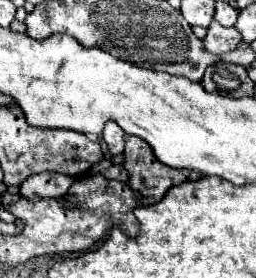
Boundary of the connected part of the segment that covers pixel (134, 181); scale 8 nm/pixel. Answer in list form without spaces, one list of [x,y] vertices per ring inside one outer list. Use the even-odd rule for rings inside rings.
[[[126,135],[126,147],[122,155],[124,169],[130,177],[128,185],[142,197],[138,199],[138,205],[154,205],[166,195],[170,187],[192,179],[190,171],[170,169],[168,165],[156,161],[154,153],[150,153],[150,145],[138,137]]]

